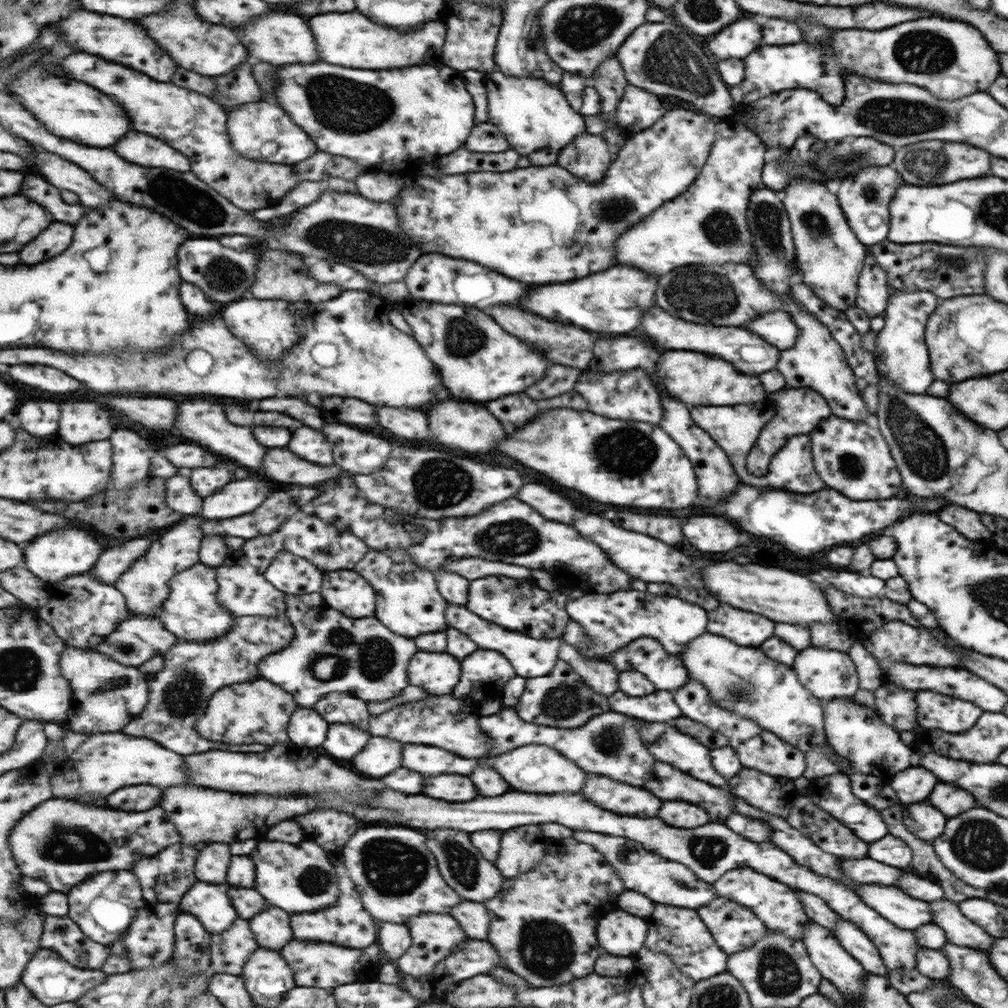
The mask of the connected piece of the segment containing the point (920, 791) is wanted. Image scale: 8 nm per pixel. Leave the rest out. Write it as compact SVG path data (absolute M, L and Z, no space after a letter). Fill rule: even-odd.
M906 768L894 776L892 788L896 790L900 802L912 804L928 798L936 782L936 776L924 768Z

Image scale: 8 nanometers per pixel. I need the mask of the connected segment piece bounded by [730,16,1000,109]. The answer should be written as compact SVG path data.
M928 16L883 30L844 29L822 44L802 41L754 50L743 60L746 64L744 81L732 86L730 91L737 109L790 88L818 91L826 102L840 106L845 96L844 75L856 73L886 83L914 83L926 87L940 99L958 99L986 91L1000 76L1000 60L990 46L980 30L966 22Z

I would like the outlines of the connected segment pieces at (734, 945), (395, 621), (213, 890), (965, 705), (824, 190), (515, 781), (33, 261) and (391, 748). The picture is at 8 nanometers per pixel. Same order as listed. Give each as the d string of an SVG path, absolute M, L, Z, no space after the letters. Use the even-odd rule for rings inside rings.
M717 896L698 912L716 944L729 956L752 948L769 930L752 909L726 897Z
M370 549L355 568L374 588L376 618L396 634L416 638L430 632L446 630L447 599L440 596L438 579L432 571L414 562L396 562L385 551Z
M198 880L184 896L181 902L181 910L194 913L206 925L206 928L214 934L222 934L232 924L241 918L240 911L236 910L232 895L231 884L212 884Z
M918 690L916 704L920 706L920 726L954 734L970 730L982 714L982 708L972 702L964 702L930 690Z
M792 177L781 197L790 216L795 245L795 262L798 263L795 279L807 284L816 296L830 306L845 311L858 300L858 283L868 249L851 230L838 194L832 194L825 184L812 179Z
M522 746L508 754L500 754L500 758L480 758L480 764L494 766L512 788L532 794L576 794L582 792L584 782L588 778L588 772L550 746Z
M56 222L52 224L36 242L28 244L22 252L22 263L24 265L36 265L61 256L75 244L77 228L72 224Z
M370 737L368 745L352 758L352 764L374 778L390 775L402 766L402 744L390 738Z

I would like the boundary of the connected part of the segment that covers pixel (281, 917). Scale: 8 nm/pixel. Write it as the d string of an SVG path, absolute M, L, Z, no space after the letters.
M270 902L262 914L252 918L251 927L264 948L280 951L295 938L292 915Z

